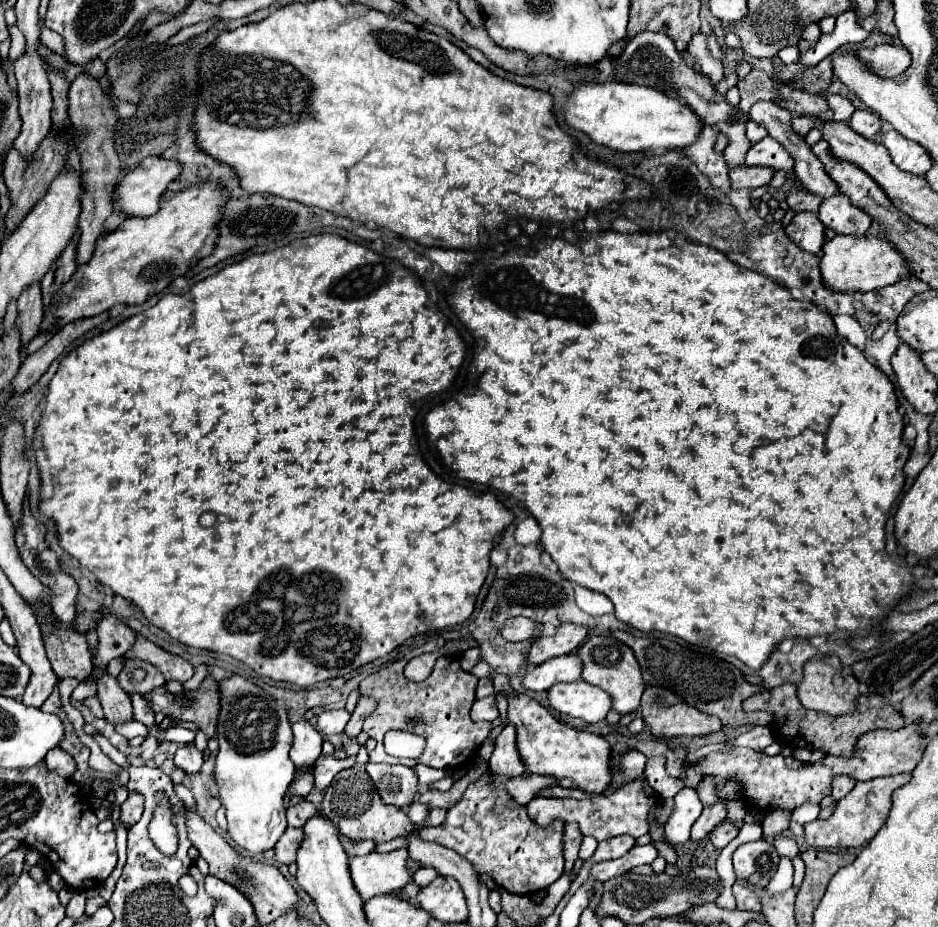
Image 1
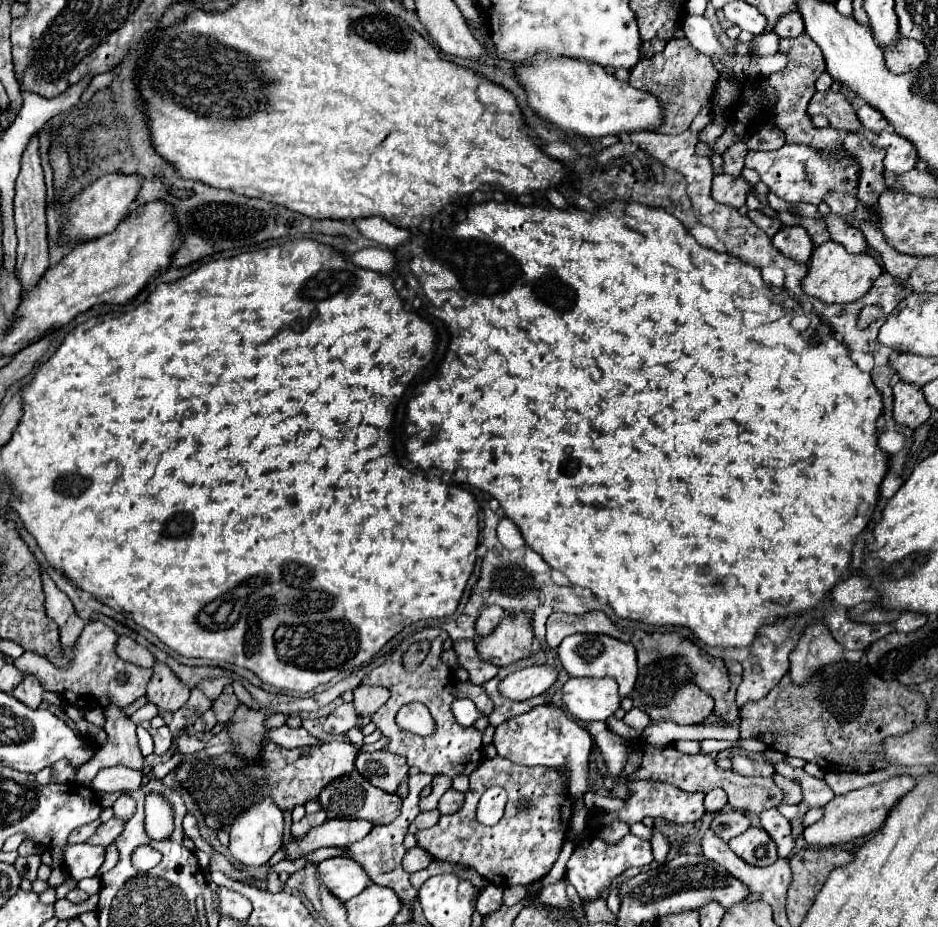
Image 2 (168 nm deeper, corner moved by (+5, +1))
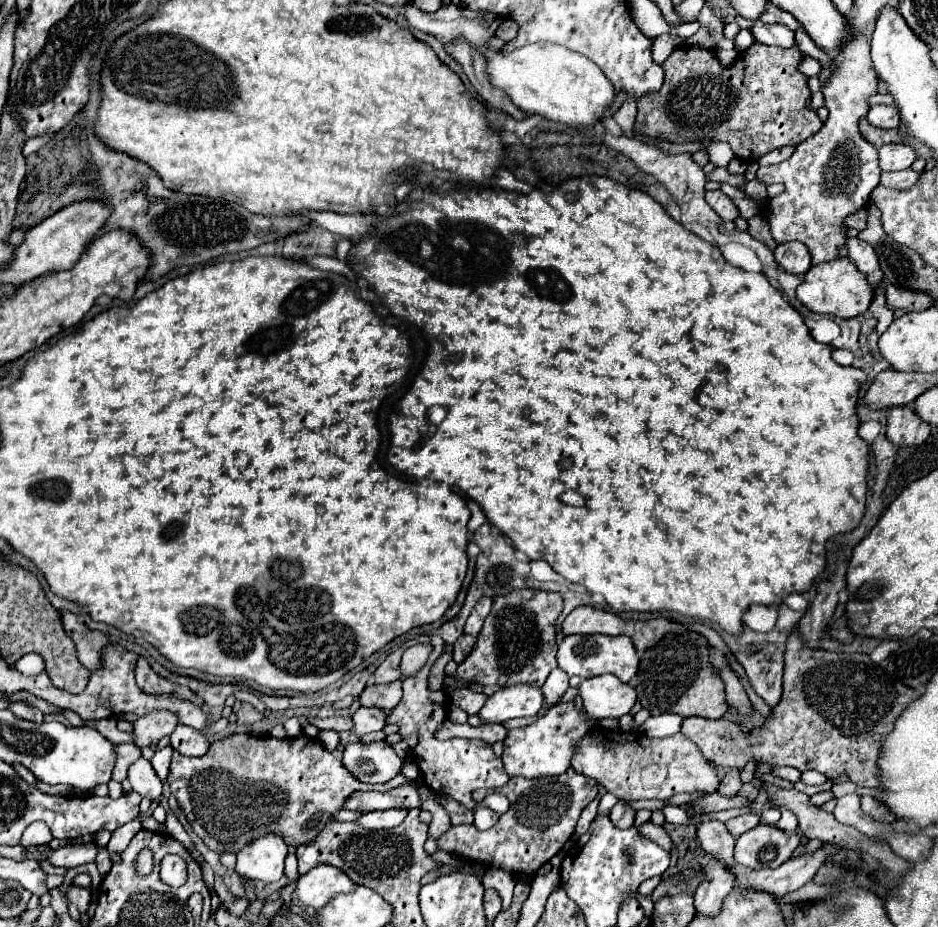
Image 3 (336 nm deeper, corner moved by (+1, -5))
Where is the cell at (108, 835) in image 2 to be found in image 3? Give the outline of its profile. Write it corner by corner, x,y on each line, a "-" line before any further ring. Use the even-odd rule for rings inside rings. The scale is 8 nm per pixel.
93,840
93,842
79,842
75,846
63,846
57,850
51,850
49,846
31,846
27,850
29,850
29,856
35,860
39,860
47,854
51,864
61,866
61,868
73,868
73,866
83,866
83,864
95,862
99,848
101,846

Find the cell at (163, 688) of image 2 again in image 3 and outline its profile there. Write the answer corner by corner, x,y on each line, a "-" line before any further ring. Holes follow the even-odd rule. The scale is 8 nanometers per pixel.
153,710
149,716
141,716
135,722
135,734
137,734
137,746
149,746
153,740
161,740
163,736
169,736
173,728
179,724
179,716
169,710

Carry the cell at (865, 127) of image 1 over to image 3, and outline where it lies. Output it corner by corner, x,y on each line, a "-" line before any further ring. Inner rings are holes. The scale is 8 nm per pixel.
871,106
869,112
867,112
867,120
869,124
877,126
877,128
897,128
899,126
899,114
895,108
891,106

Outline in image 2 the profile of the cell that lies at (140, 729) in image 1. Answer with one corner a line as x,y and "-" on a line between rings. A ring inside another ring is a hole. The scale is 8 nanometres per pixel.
137,726
137,736
139,736
139,746
141,746
143,756
153,754
153,738
151,738
151,734
143,726

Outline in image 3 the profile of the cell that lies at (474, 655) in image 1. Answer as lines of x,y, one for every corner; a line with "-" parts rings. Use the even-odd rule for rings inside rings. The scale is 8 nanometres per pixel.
443,652
439,658
437,658
437,662
433,664
433,668
431,668
431,674
429,674
429,688
431,690
439,690
441,686
443,686
443,678
445,678
445,666
447,666
447,662
451,662
453,660
453,656
449,654
449,652

